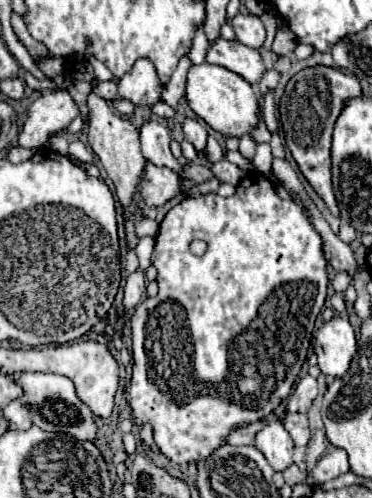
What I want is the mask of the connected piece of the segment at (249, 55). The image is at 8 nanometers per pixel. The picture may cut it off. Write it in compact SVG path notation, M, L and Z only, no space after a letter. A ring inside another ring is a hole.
M216 38L206 48L206 62L224 66L224 68L240 74L250 84L258 82L266 70L258 50L252 50L236 40L222 40L222 38Z

